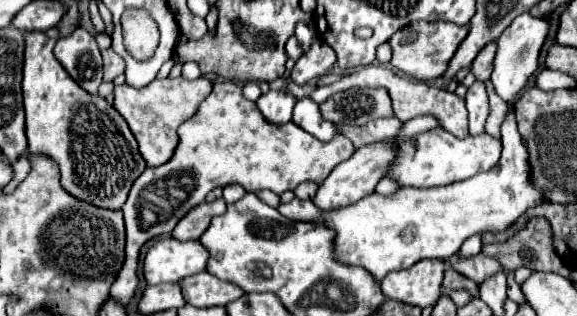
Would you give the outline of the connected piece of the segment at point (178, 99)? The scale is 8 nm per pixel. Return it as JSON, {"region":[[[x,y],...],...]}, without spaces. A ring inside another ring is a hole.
{"region":[[[183,76],[153,80],[145,88],[131,88],[127,84],[121,84],[115,86],[113,106],[127,120],[133,136],[139,142],[139,150],[147,166],[155,168],[159,164],[165,164],[173,156],[175,146],[179,144],[177,128],[195,114],[195,110],[207,98],[209,92],[211,92],[211,80],[203,76],[197,80],[185,80]]]}

